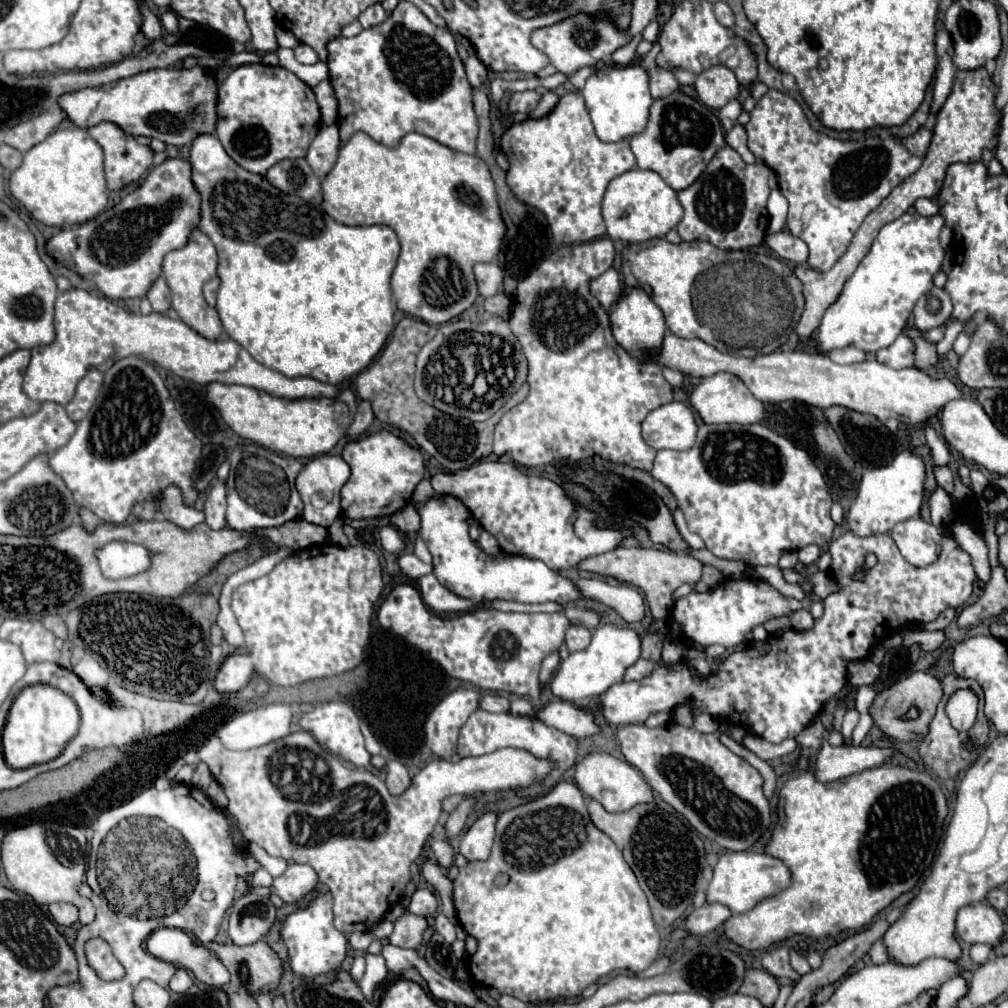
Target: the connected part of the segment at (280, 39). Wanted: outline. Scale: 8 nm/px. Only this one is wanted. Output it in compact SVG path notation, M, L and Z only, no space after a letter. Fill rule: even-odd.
M278 27L275 36L280 47L294 50L298 45L298 39L289 30Z

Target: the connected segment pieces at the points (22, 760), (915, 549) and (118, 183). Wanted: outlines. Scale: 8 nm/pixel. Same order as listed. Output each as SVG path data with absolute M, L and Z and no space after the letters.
M48 684L26 686L14 700L2 732L4 760L10 768L28 768L56 758L78 732L80 712L76 702Z
M910 518L892 528L890 536L894 538L900 554L916 568L924 568L938 560L940 552L940 528L922 518Z
M100 122L88 128L88 134L104 150L104 170L110 190L120 190L136 182L150 166L154 152L148 146L140 146L134 136L122 132L112 122Z

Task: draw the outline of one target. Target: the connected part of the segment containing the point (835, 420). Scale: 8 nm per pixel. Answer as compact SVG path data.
M830 406L824 410L824 416L828 424L836 430L840 442L844 444L846 452L858 460L864 468L880 468L884 464L890 464L898 452L898 438L872 414L860 414L842 406Z

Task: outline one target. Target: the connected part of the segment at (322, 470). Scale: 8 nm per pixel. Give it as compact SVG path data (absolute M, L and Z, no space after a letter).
M324 454L324 456L312 458L296 476L296 490L304 502L302 518L306 522L328 528L340 516L340 488L344 486L348 476L350 476L350 466L340 456Z

